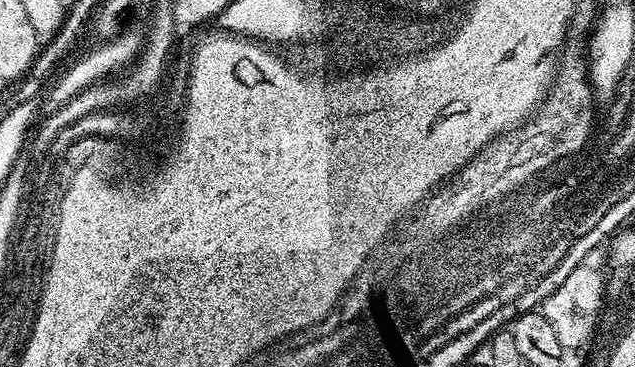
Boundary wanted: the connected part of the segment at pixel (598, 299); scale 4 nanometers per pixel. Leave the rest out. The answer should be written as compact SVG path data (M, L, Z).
M603 247L589 249L585 257L581 257L581 265L565 277L563 284L553 293L549 293L547 300L541 304L541 314L553 330L557 332L557 341L561 341L564 349L581 347L589 339L596 338L596 327L599 315L603 311L605 268L607 266L608 252Z

